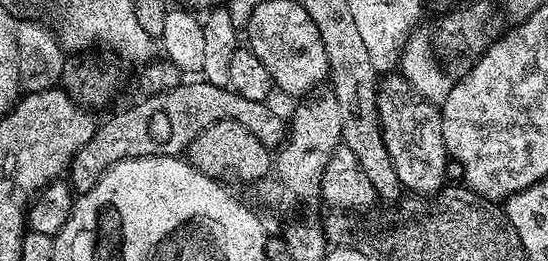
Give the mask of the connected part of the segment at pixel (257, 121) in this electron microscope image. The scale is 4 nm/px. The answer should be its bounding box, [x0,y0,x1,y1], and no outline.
[69,80,288,194]

